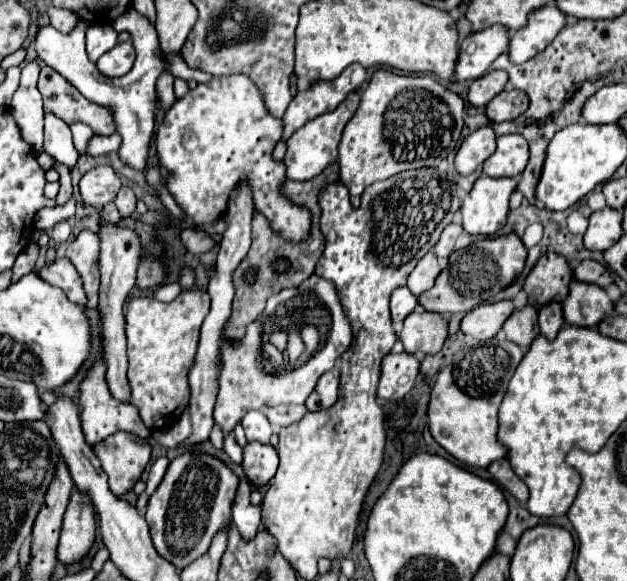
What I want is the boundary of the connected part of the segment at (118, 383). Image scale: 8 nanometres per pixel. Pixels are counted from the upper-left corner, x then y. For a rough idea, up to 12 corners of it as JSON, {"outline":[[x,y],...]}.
{"outline":[[99,218],[103,358],[115,400],[129,400],[123,302],[141,238]]}

